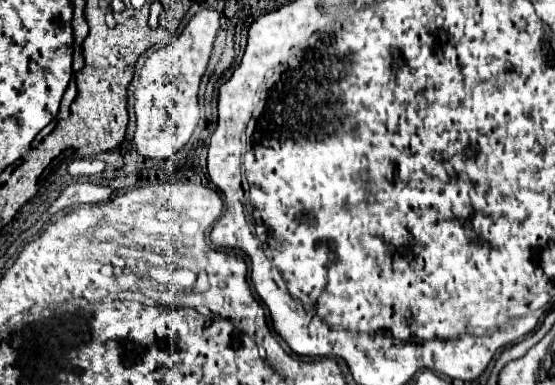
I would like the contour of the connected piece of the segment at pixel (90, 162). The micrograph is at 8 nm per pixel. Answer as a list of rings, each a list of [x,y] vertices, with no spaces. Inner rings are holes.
[[[74,158],[72,163],[68,165],[68,173],[74,177],[86,177],[86,175],[94,175],[94,173],[102,173],[104,171],[104,161],[90,158]]]

